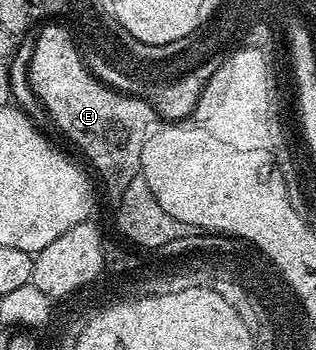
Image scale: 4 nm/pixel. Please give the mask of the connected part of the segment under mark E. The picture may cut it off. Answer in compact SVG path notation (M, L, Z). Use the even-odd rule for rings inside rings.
M45 24L37 34L37 43L33 46L33 55L29 58L29 86L35 97L41 101L43 109L49 113L49 118L85 153L85 158L101 173L105 181L105 190L117 200L124 192L129 172L140 169L141 153L147 136L152 132L149 129L149 118L158 118L151 103L144 97L130 96L127 93L105 85L85 65L82 51L77 49L73 35L61 24Z

